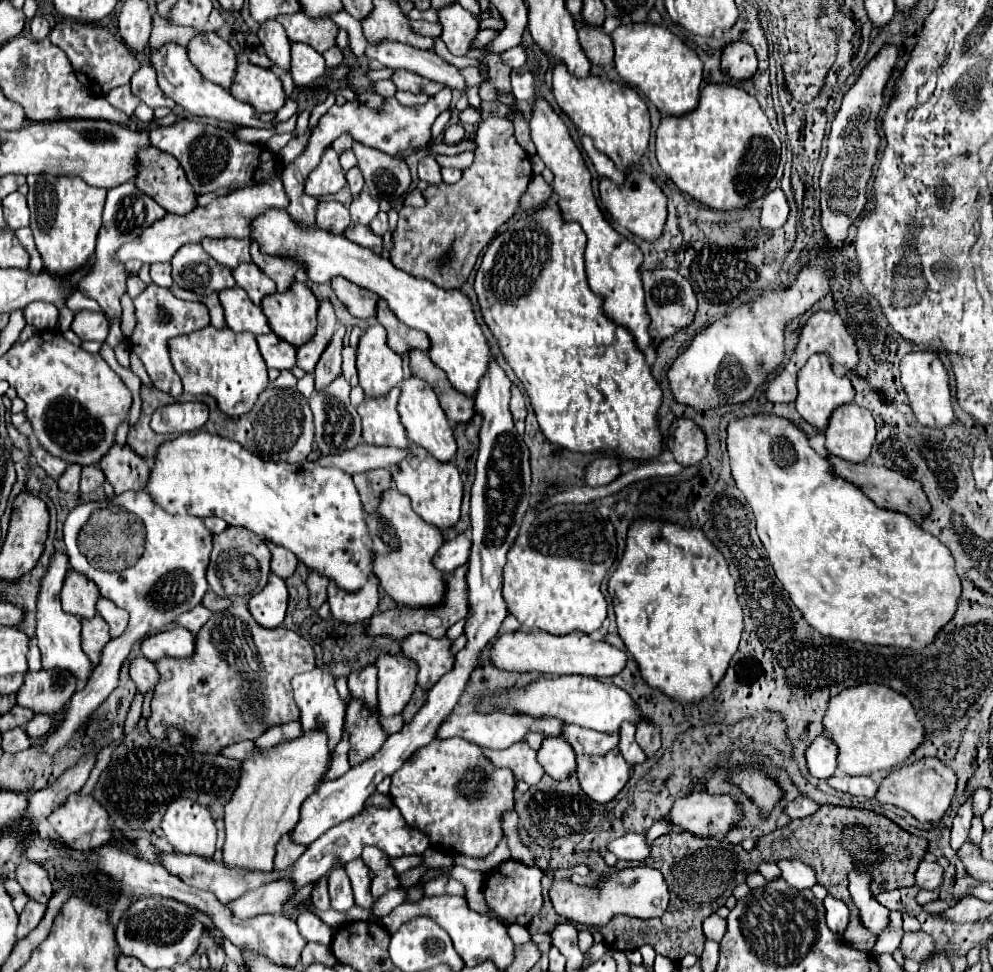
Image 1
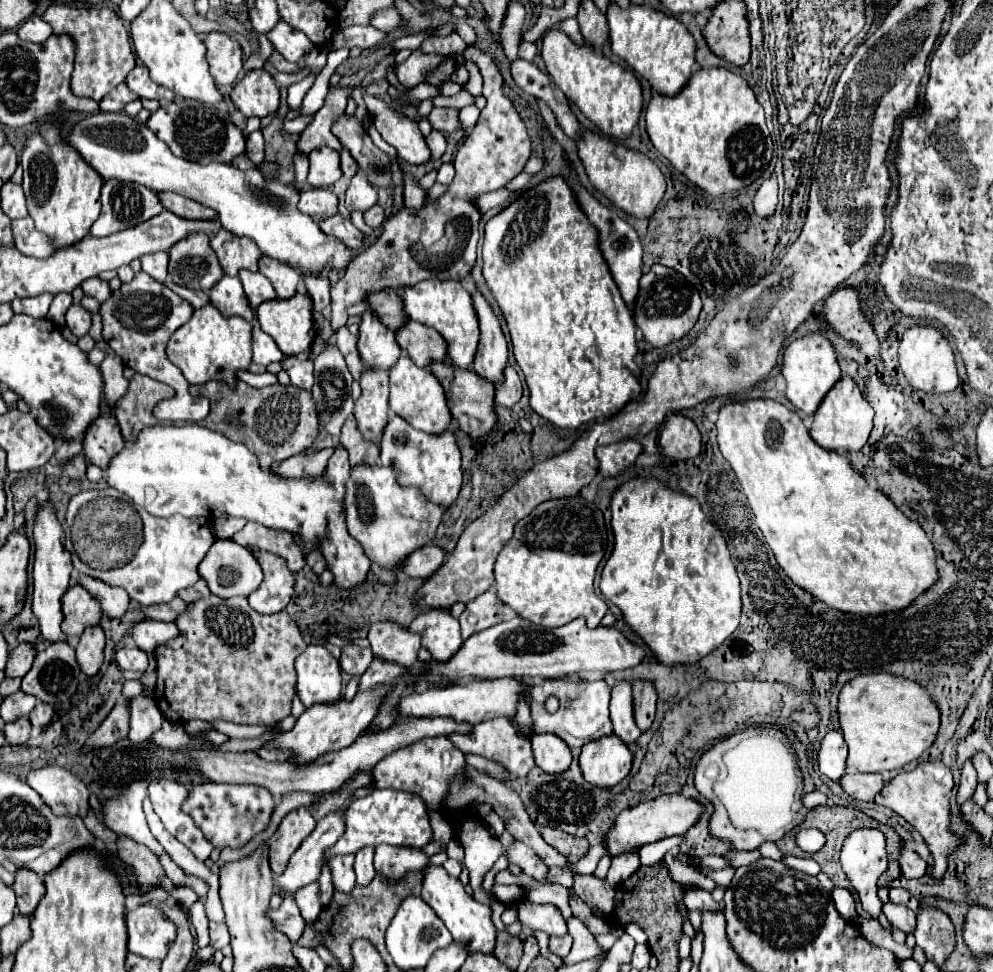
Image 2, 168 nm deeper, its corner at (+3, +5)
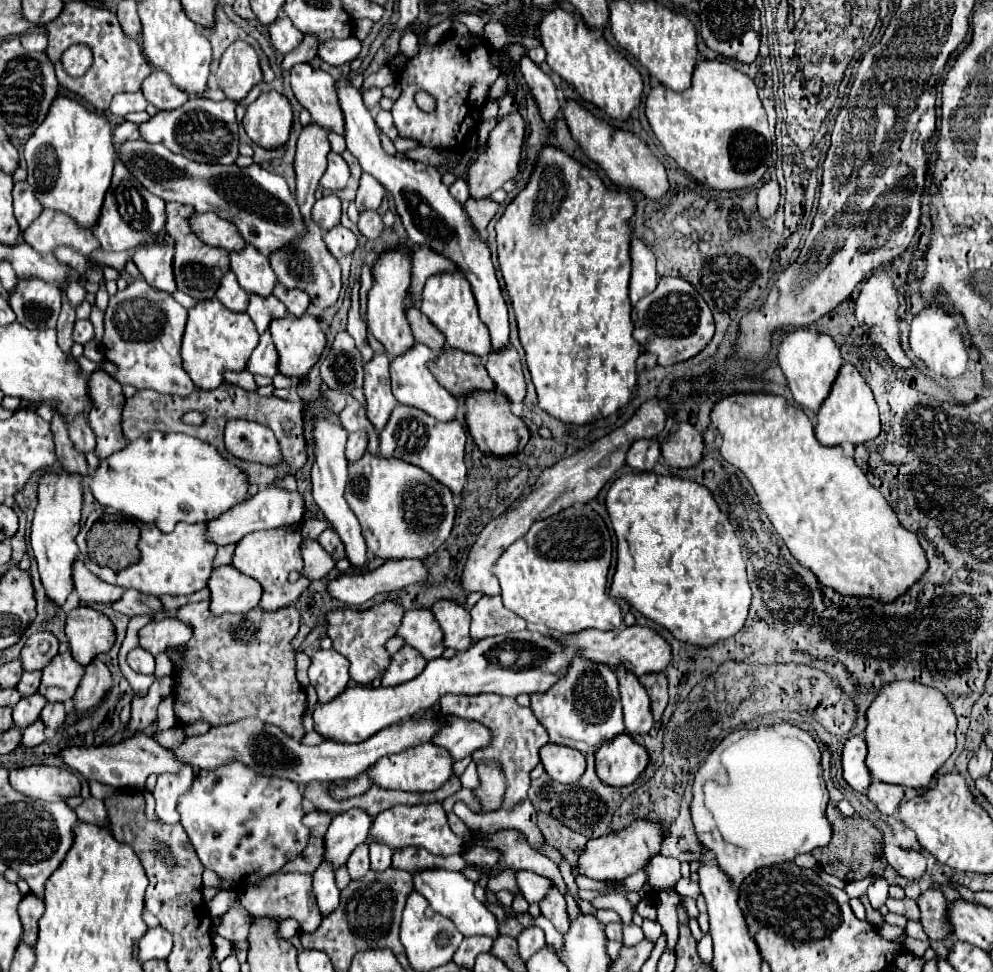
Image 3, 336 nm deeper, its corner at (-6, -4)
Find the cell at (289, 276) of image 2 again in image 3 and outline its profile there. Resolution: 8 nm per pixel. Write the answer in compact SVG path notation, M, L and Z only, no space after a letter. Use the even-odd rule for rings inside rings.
M276 284L276 288L274 288L272 294L288 308L288 312L292 316L302 316L306 312L308 304L310 304L308 294L304 294L302 290L288 290L288 288L280 286L280 284Z

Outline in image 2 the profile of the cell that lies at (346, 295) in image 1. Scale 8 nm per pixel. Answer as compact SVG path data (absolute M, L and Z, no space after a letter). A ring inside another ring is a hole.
M381 289L367 295L369 309L379 317L379 321L389 329L399 329L403 321L407 321L407 315L403 313L403 301L399 297L399 291L395 289Z

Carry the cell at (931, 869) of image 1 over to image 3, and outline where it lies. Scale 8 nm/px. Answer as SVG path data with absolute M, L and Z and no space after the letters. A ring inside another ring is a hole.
M892 842L882 844L888 864L906 880L918 880L926 870L926 858L918 850L904 850Z

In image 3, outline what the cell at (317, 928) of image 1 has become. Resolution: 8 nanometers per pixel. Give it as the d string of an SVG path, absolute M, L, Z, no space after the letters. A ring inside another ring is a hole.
M322 862L318 870L312 874L314 876L314 892L318 900L318 908L322 914L330 914L338 906L338 896L340 890L334 880L334 870L330 862Z

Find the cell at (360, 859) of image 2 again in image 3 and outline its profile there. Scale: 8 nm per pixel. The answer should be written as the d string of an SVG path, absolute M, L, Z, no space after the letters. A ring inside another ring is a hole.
M378 840L370 842L370 868L372 870L386 870L392 862L392 848L384 846Z

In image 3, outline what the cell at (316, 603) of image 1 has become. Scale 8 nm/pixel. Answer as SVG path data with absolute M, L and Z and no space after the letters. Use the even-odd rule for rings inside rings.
M324 530L324 532L318 536L318 542L320 542L320 546L322 546L332 558L346 558L344 544L342 544L340 536L338 536L334 530Z

